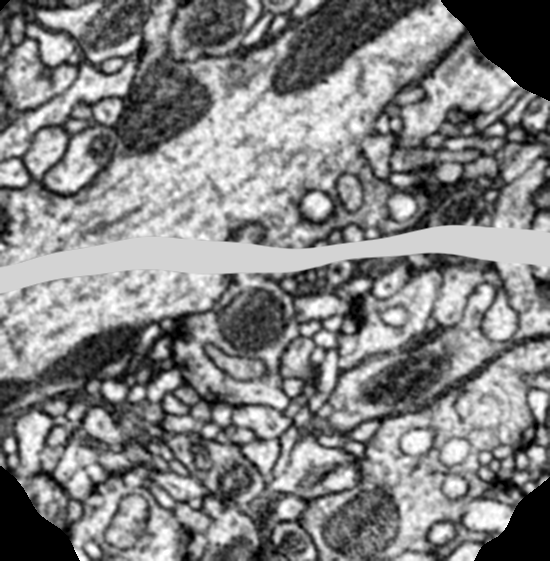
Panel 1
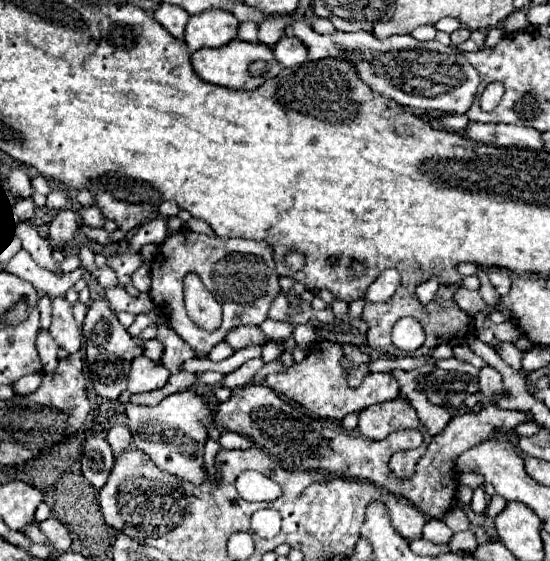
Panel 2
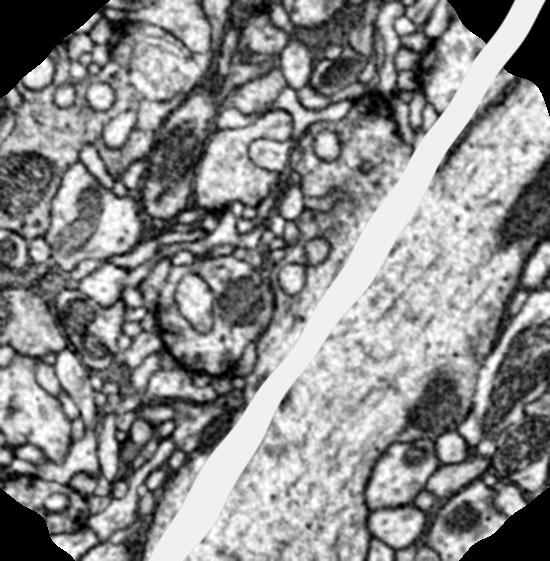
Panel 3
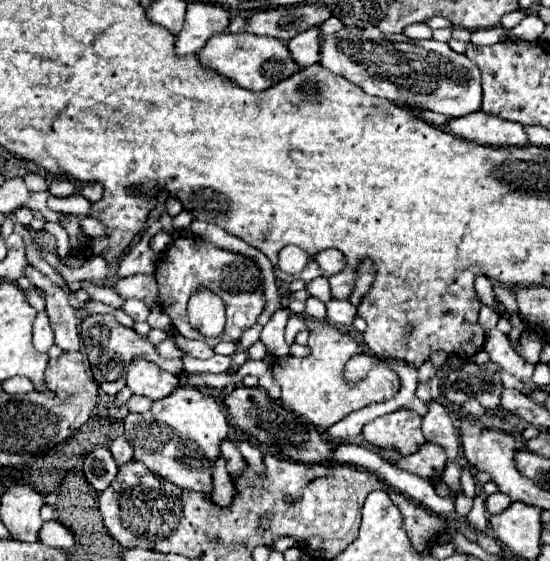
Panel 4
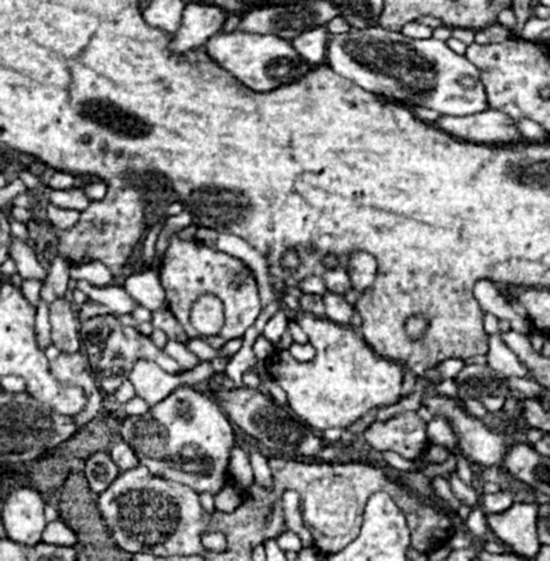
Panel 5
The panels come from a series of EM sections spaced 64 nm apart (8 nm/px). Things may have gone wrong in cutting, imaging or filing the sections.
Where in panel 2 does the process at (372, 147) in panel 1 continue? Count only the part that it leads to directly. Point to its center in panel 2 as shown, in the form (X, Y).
(426, 293)

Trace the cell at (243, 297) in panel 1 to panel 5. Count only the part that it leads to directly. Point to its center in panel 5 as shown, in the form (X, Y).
(190, 269)

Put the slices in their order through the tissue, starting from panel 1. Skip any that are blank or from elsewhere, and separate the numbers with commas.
1, 2, 3, 4, 5

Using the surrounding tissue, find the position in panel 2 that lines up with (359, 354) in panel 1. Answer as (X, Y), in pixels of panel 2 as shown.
(285, 382)

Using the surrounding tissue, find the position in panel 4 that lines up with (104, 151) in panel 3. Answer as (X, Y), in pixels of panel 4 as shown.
(233, 480)

